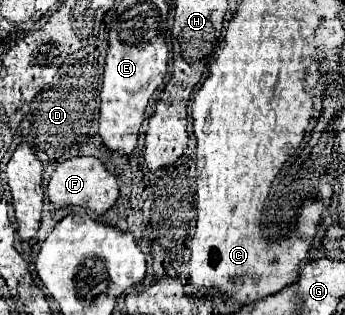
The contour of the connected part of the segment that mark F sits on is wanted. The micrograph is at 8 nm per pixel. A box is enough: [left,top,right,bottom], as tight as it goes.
[47,155,119,215]

